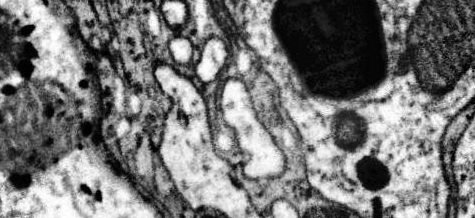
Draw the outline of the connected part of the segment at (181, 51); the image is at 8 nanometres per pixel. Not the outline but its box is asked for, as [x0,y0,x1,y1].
[170,37,192,65]

